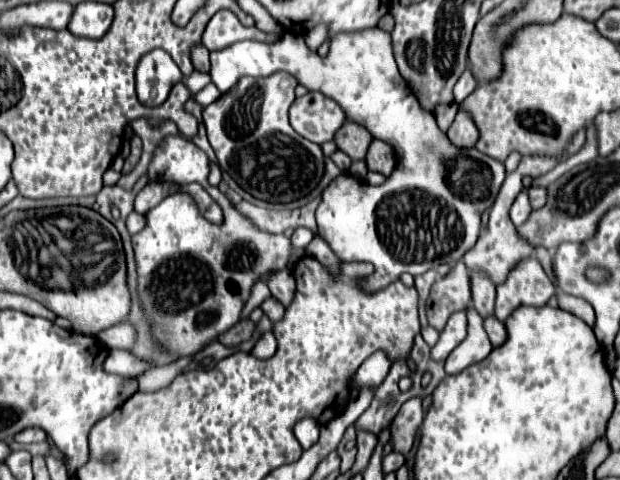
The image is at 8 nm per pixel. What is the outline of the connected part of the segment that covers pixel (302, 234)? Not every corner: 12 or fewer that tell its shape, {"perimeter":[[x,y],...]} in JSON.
{"perimeter":[[307,227],[295,229],[293,247],[305,249],[313,239]]}

